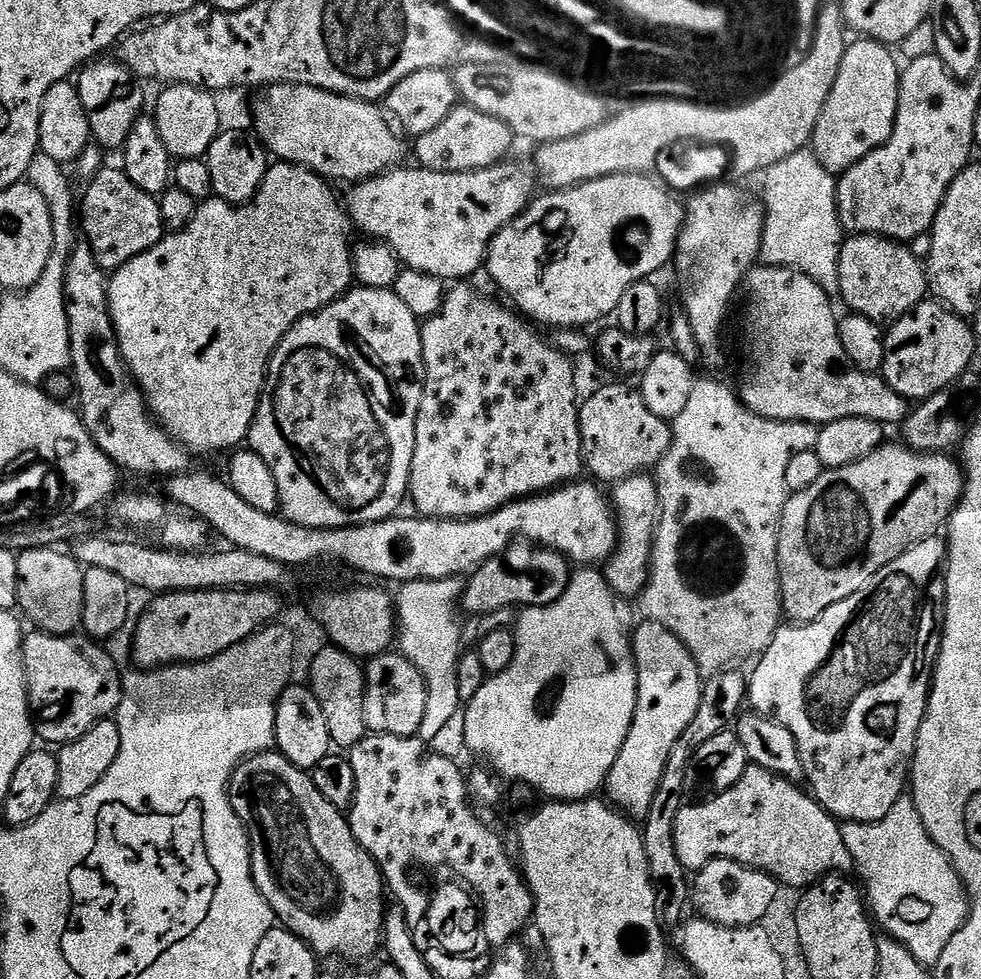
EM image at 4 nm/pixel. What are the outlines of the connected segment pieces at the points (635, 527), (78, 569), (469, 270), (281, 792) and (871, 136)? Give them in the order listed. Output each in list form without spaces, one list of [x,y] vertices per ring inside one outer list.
[[[641,474],[620,481],[610,492],[610,503],[618,521],[618,540],[612,556],[603,565],[604,580],[617,598],[636,598],[648,584],[648,574],[652,567],[652,546],[656,543],[656,526],[660,523],[660,495],[655,479],[651,475]]]
[[[55,547],[29,548],[19,553],[18,562],[18,608],[24,611],[36,623],[41,632],[50,632],[53,636],[67,636],[81,627],[82,618],[82,582],[84,568],[79,560],[64,552],[56,552]]]
[[[501,162],[493,168],[473,172],[435,172],[419,166],[400,166],[382,176],[357,183],[348,200],[346,196],[346,208],[351,213],[351,223],[355,227],[357,224],[368,235],[365,237],[393,248],[403,267],[434,274],[445,282],[464,282],[469,279],[467,276],[485,267],[492,239],[511,220],[522,215],[537,195],[538,177],[535,171],[529,165],[527,168],[524,164],[508,163]]]
[[[276,750],[260,752],[256,756],[250,756],[237,766],[230,778],[228,783],[228,801],[234,810],[234,814],[238,814],[238,818],[248,832],[248,844],[252,848],[252,877],[254,882],[258,886],[260,893],[266,898],[268,905],[272,907],[272,912],[276,915],[277,921],[283,927],[294,933],[298,938],[302,938],[302,942],[306,942],[312,947],[312,951],[320,958],[324,958],[324,956],[341,956],[344,960],[368,960],[376,951],[381,951],[382,937],[384,935],[384,917],[386,915],[384,876],[380,873],[380,868],[376,865],[376,860],[373,856],[366,850],[362,850],[362,846],[354,838],[352,827],[348,824],[347,815],[341,809],[330,806],[330,802],[326,802],[326,798],[322,798],[322,793],[319,792],[318,786],[314,786],[311,775],[305,769],[294,766]]]
[[[867,38],[853,39],[844,51],[838,78],[834,78],[834,90],[830,90],[830,98],[826,98],[822,114],[818,114],[810,141],[810,151],[828,172],[843,174],[890,138],[898,114],[902,71],[892,52],[889,45]]]

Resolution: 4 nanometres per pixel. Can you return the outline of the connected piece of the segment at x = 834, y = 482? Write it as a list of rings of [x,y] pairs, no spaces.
[[[884,442],[869,456],[841,468],[824,471],[822,478],[801,492],[785,499],[780,519],[778,566],[780,567],[780,602],[789,621],[817,620],[834,602],[858,594],[882,566],[894,562],[910,546],[928,536],[937,535],[947,525],[964,492],[964,474],[948,454],[912,452],[903,443]]]

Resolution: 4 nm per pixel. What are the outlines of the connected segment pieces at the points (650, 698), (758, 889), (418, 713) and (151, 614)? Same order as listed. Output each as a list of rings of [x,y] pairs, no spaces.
[[[644,622],[644,625],[635,629],[632,638],[632,659],[636,662],[636,677],[638,678],[638,702],[636,703],[636,713],[634,714],[634,722],[630,726],[630,734],[626,734],[626,742],[622,746],[622,750],[618,754],[618,758],[614,762],[614,766],[610,770],[608,780],[604,784],[603,791],[606,793],[607,799],[613,808],[624,813],[625,816],[633,821],[643,821],[644,817],[650,814],[650,806],[654,802],[654,794],[658,794],[658,786],[662,782],[662,774],[666,770],[666,762],[670,762],[670,750],[674,750],[674,742],[678,742],[678,738],[682,738],[682,733],[686,731],[686,726],[690,726],[690,722],[694,722],[694,714],[698,714],[698,706],[702,702],[702,694],[706,687],[705,677],[700,674],[700,667],[696,665],[696,659],[690,654],[690,650],[679,640],[674,633],[666,630],[666,626]]]
[[[712,860],[695,873],[690,900],[700,911],[697,912],[699,919],[709,920],[724,928],[750,928],[763,921],[780,887],[770,874],[757,868],[747,868],[737,860]]]
[[[399,651],[381,652],[366,664],[364,709],[369,733],[382,736],[419,737],[422,720],[427,713],[427,682],[418,666]]]
[[[217,590],[160,594],[136,624],[132,652],[141,669],[199,664],[230,650],[238,642],[271,625],[281,615],[282,603],[272,590]]]

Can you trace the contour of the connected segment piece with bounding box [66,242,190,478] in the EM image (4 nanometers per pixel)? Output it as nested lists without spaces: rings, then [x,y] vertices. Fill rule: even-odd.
[[[86,242],[77,243],[68,259],[66,298],[72,347],[70,372],[76,375],[76,392],[80,395],[78,415],[94,442],[125,473],[171,478],[189,471],[189,453],[156,423],[139,384],[124,363],[108,309],[106,272]]]

